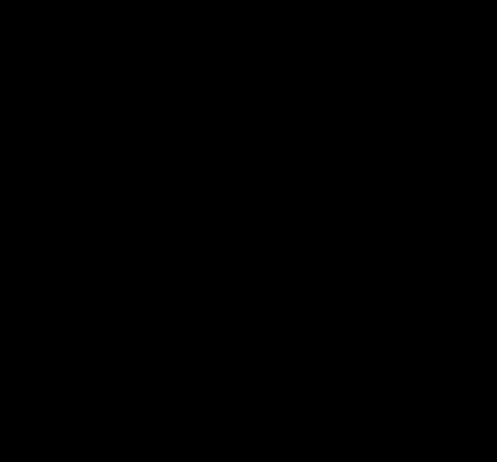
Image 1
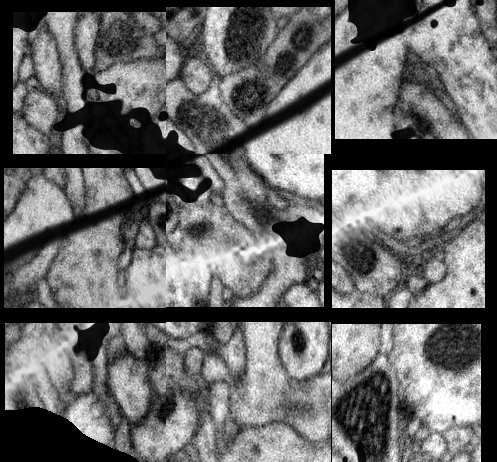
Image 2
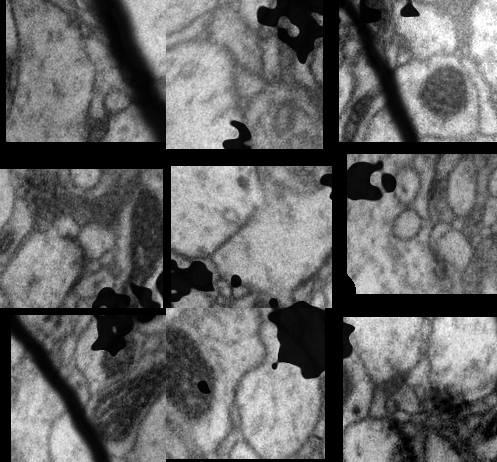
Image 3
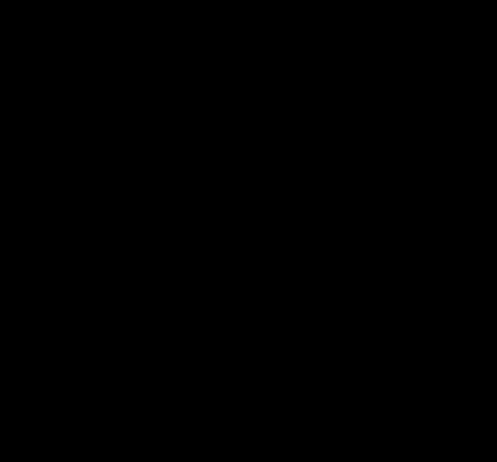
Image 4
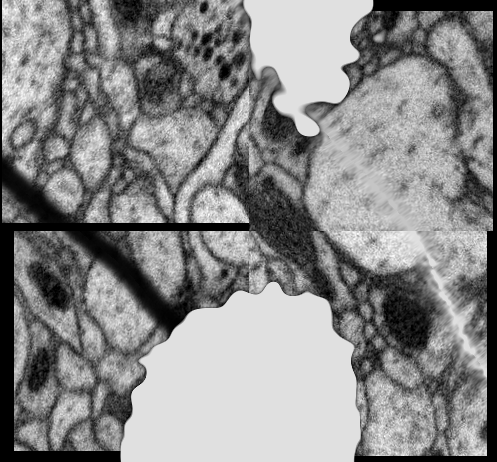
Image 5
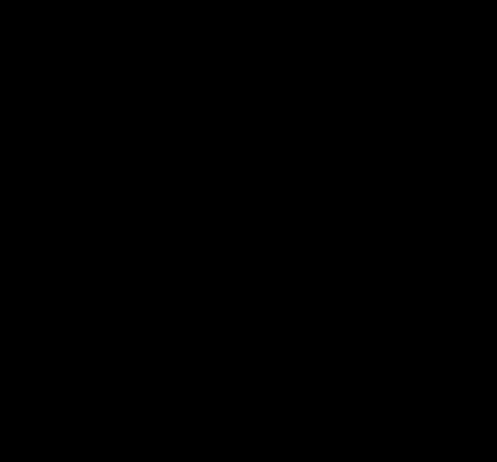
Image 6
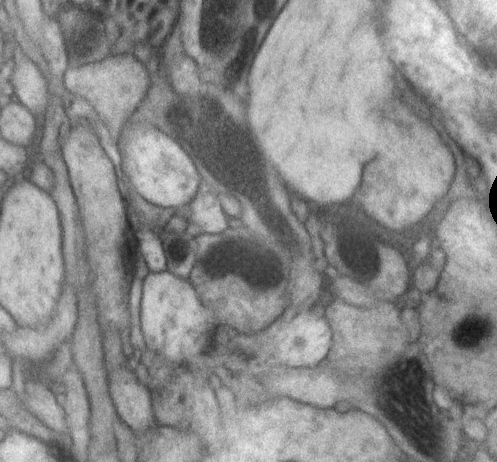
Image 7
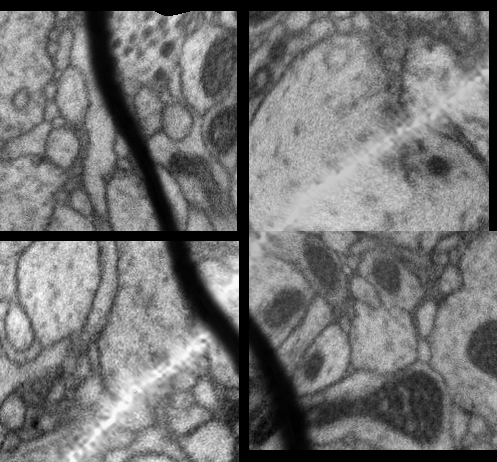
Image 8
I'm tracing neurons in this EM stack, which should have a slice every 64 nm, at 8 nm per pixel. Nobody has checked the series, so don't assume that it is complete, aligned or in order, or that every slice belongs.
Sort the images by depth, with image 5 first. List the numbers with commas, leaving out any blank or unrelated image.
5, 7, 2, 8, 3

